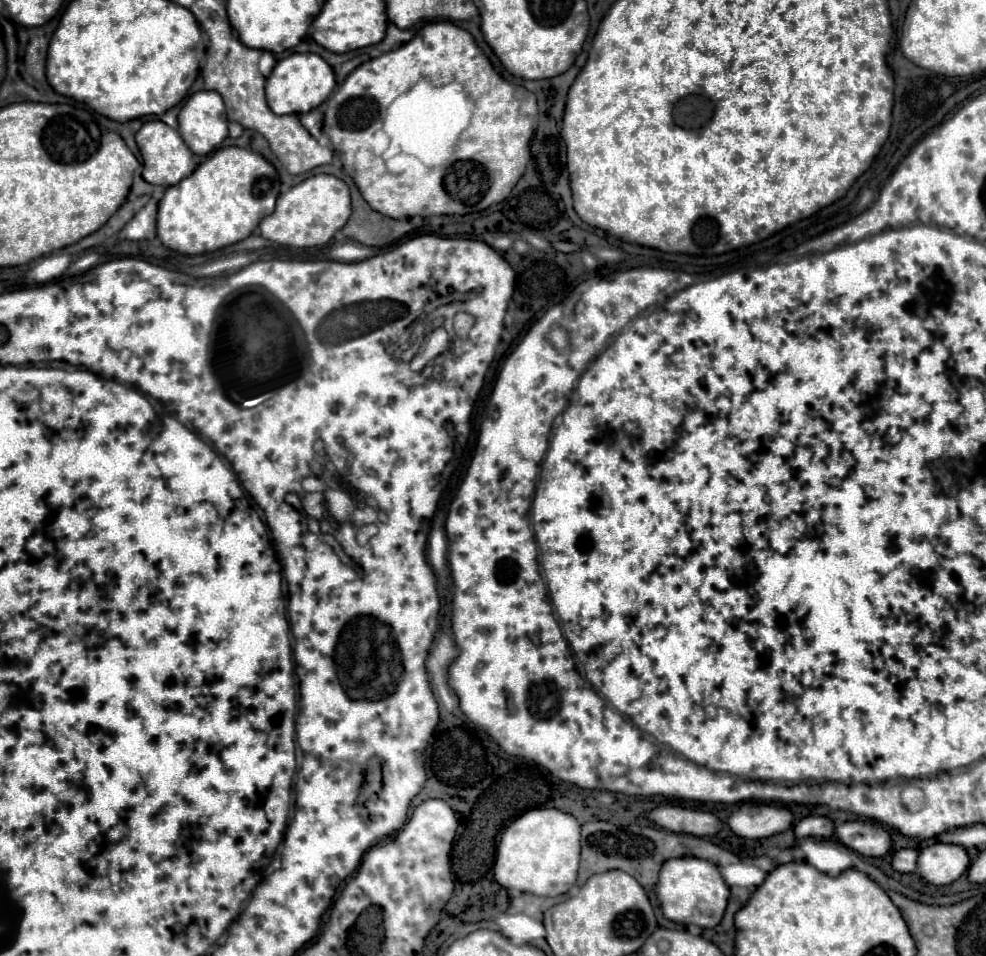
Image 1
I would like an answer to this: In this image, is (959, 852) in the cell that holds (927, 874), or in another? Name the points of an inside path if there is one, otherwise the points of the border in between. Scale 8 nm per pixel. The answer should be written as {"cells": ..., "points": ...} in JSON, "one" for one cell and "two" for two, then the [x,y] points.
{"cells":"one","points":[[943,868]]}

